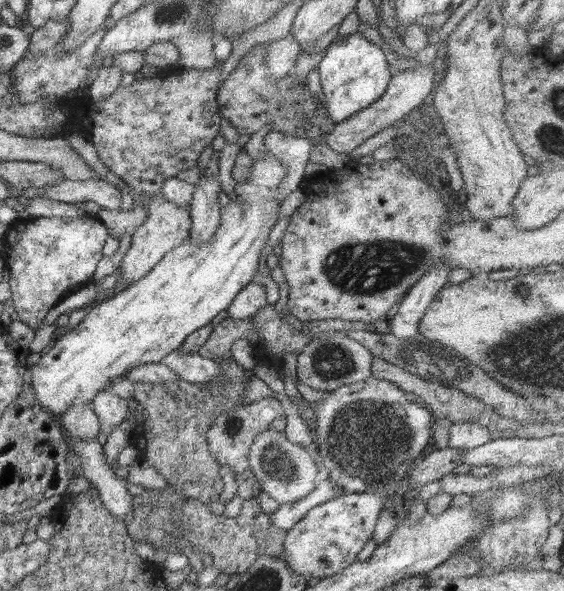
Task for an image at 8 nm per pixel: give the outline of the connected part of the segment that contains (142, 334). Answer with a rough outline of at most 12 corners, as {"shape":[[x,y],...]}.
{"shape":[[267,148],[208,241],[92,303],[30,366],[60,418],[162,362],[252,281],[280,219]]}

